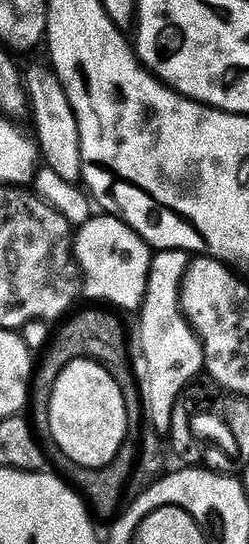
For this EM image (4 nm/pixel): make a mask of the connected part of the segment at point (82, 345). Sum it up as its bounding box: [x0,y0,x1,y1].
[30,308,144,466]

